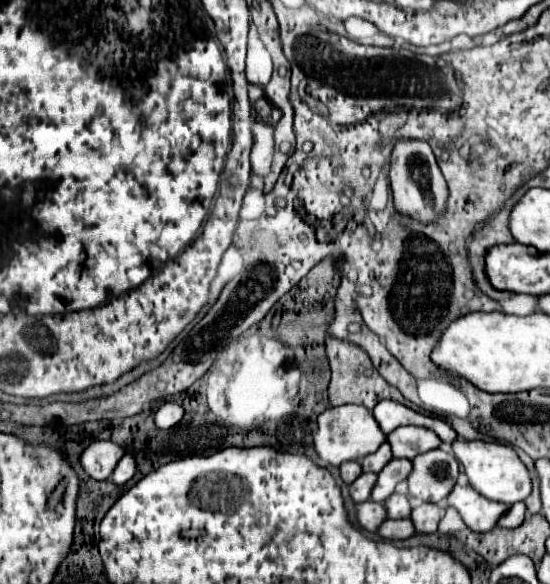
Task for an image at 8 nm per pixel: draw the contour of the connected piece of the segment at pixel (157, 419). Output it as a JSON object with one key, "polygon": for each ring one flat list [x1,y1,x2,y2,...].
{"polygon":[[166,402,166,404,162,404,162,406,156,410,156,414,154,414,154,424,156,424,156,428,160,428,160,430,168,430,168,428,172,428,174,424,180,422,182,414,184,414,184,410,182,410,176,402]]}

